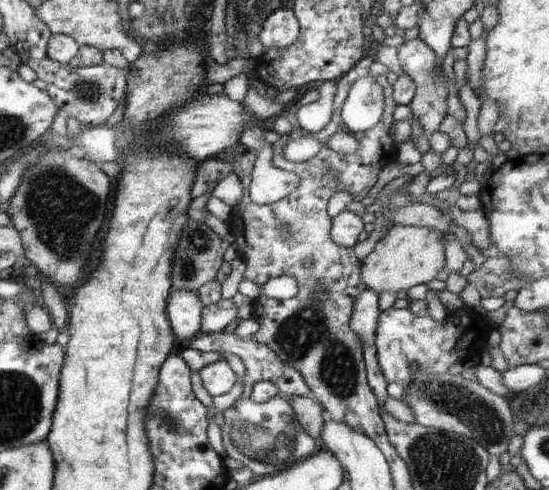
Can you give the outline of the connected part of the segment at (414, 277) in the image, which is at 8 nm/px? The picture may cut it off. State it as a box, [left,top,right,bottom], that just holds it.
[362,225,447,295]

